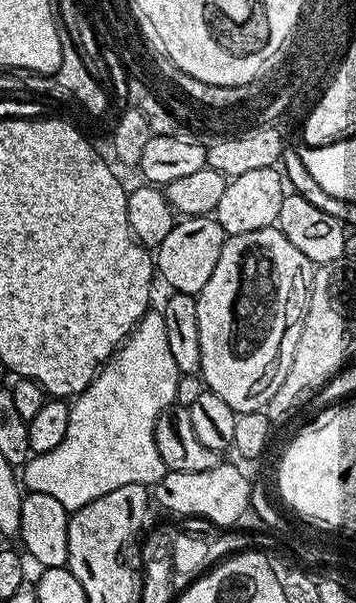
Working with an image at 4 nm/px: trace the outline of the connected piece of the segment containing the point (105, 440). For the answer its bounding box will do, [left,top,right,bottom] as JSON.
[21,309,181,513]

